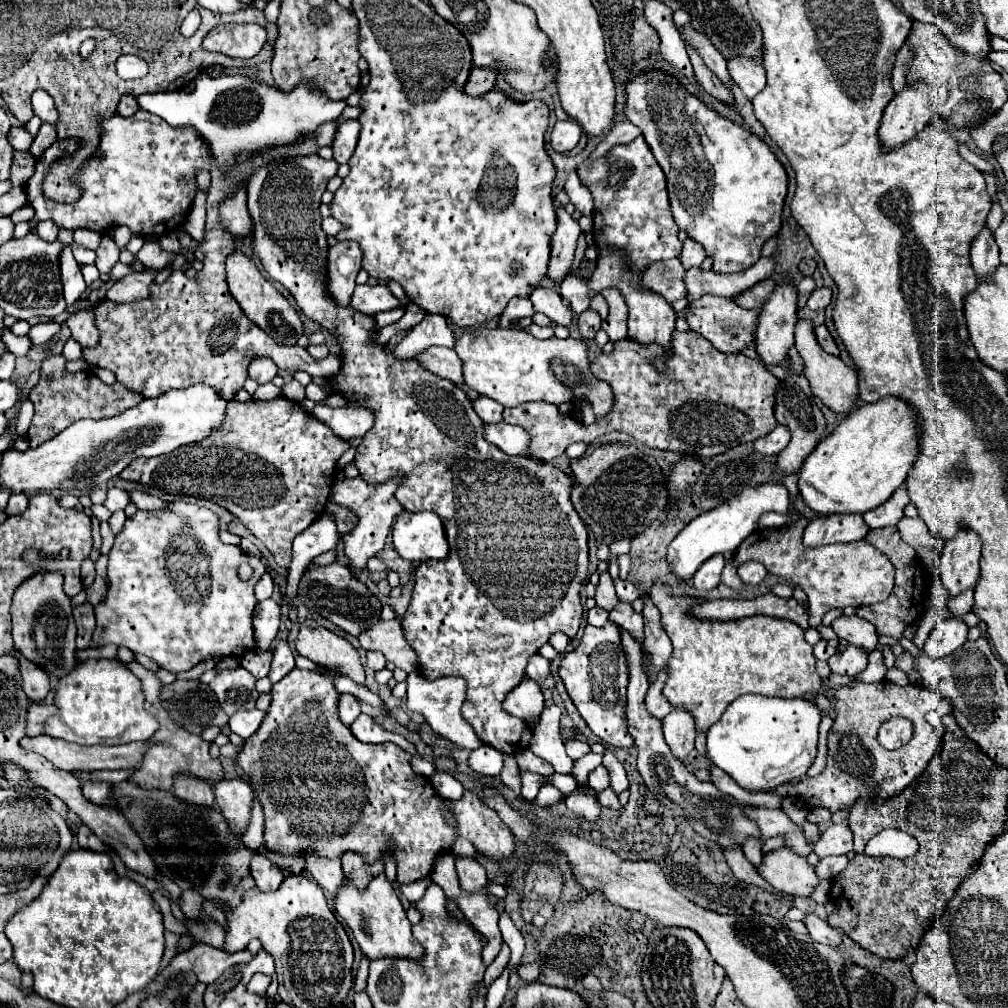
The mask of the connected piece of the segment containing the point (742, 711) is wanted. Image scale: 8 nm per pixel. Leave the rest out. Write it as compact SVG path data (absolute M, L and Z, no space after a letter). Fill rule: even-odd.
M744 694L736 698L730 708L722 714L722 718L710 726L706 734L706 750L708 758L714 766L728 772L742 788L746 790L772 790L782 786L788 780L800 780L806 770L812 766L818 746L818 726L824 718L822 708L812 700L802 698L780 698L780 696L760 696L760 694Z

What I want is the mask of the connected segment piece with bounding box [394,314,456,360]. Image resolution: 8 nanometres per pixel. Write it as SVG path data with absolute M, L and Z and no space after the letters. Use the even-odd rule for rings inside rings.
M426 314L424 320L418 326L414 326L404 336L404 340L396 346L394 356L400 358L400 360L406 360L406 358L414 358L424 348L430 348L430 346L448 346L448 348L454 348L454 340L456 338L452 334L452 330L448 328L444 316Z

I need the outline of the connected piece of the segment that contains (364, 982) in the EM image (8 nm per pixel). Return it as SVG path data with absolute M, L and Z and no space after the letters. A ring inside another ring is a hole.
M364 956L362 962L360 962L360 968L358 968L358 974L356 974L356 980L354 980L354 990L356 992L366 992L366 986L368 986L368 958Z

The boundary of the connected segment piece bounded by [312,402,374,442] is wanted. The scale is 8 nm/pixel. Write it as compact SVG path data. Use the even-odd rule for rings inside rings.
M324 402L316 404L312 416L316 416L320 422L328 424L334 434L346 442L352 442L356 438L362 438L374 422L372 412L368 412L366 408L328 408Z

